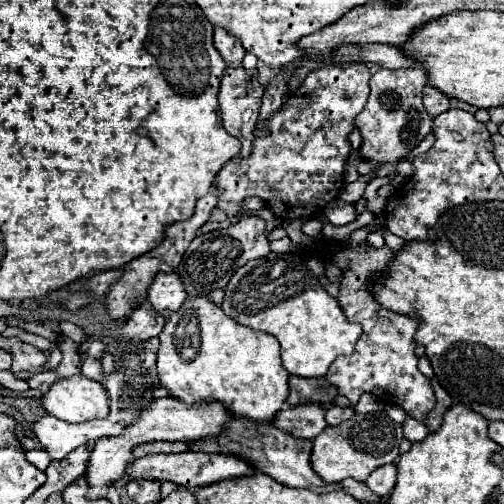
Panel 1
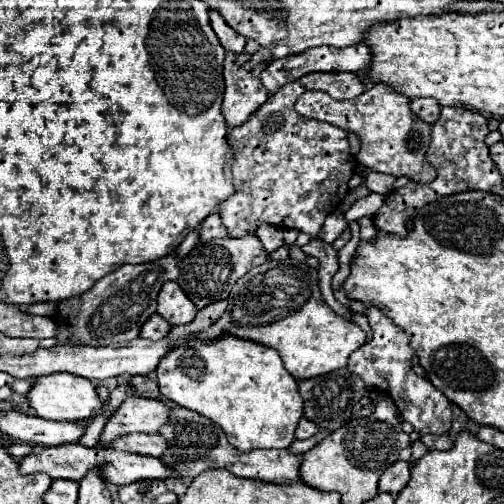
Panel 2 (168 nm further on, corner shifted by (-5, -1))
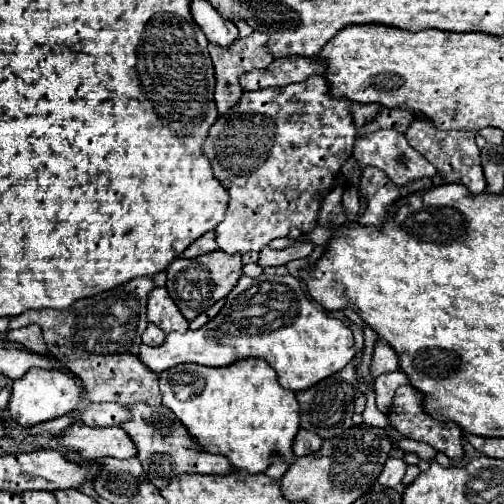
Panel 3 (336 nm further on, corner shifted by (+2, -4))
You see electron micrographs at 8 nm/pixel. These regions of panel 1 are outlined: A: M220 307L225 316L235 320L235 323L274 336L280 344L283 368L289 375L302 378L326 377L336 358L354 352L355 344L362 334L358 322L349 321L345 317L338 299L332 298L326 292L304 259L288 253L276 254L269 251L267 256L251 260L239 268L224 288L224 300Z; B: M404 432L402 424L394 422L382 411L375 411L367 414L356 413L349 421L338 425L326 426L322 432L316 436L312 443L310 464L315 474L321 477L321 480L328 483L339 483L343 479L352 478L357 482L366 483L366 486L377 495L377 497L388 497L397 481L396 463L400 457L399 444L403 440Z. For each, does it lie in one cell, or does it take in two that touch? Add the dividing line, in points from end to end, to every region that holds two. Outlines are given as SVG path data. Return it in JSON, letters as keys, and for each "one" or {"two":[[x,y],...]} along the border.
{"A":"one","B":{"two":[[395,463],[387,463],[377,467],[368,476],[366,482]]}}

